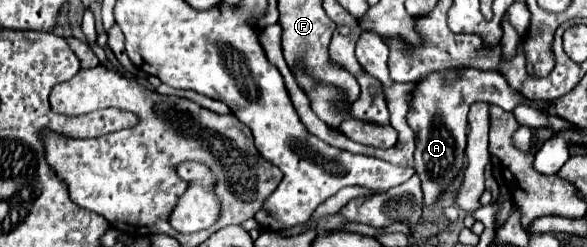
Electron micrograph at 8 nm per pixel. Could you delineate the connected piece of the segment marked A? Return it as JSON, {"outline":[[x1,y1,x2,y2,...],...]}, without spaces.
{"outline":[[461,67,461,71,437,71,417,81,413,87,413,99,409,103,407,119,409,127,413,127,415,133,415,173,421,179,427,207,435,203,437,195,463,167,467,143,467,111,475,101,487,101,507,111,513,111,513,107,521,101,535,109,551,107,551,101,523,99,509,87,503,75,497,75,497,71,477,71,475,67]]}

